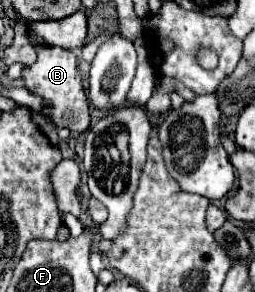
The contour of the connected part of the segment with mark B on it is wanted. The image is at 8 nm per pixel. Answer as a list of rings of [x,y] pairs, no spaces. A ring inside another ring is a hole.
[[[28,33],[30,43],[38,47],[38,59],[34,65],[24,67],[22,79],[30,93],[44,99],[42,113],[48,115],[56,127],[68,127],[70,131],[86,131],[90,127],[90,115],[88,115],[88,97],[82,87],[82,77],[78,71],[78,59],[72,51],[66,51],[62,47],[50,47],[38,37],[36,33]]]

